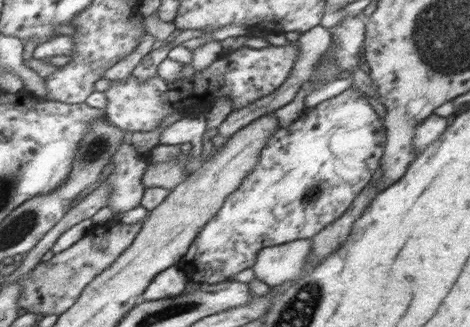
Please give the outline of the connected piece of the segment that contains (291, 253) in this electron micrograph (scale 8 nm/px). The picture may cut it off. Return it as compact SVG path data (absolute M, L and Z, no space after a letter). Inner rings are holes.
M309 238L272 245L257 253L257 259L250 268L255 279L269 287L278 286L301 276L309 252Z

